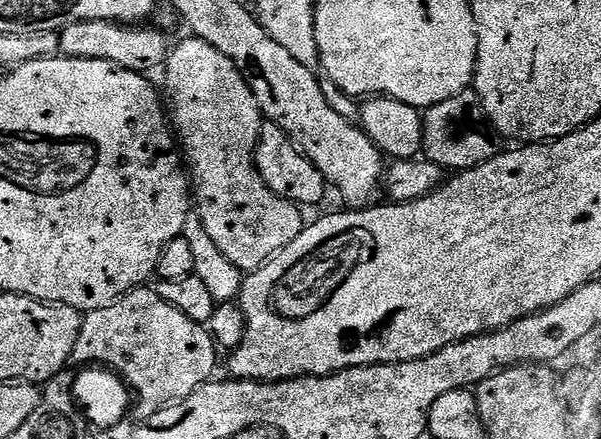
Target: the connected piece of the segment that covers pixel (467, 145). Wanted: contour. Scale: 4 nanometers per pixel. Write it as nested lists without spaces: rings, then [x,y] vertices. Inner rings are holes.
[[[474,88],[457,92],[441,104],[433,104],[422,111],[423,148],[422,157],[428,158],[449,172],[472,170],[474,166],[493,160],[501,152],[501,135],[485,112],[479,94]]]

